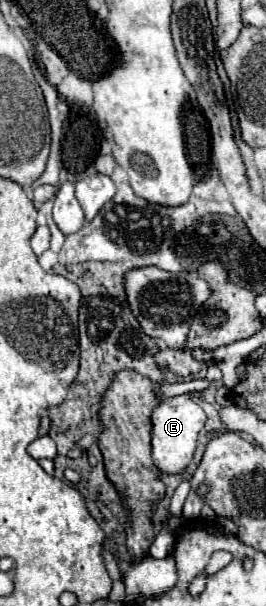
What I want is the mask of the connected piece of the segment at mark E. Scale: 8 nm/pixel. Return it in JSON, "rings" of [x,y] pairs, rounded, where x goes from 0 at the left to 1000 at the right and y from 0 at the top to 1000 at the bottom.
{"rings":[[[658,653],[658,657],[628,657],[613,660],[575,686],[568,686],[568,700],[575,700],[575,766],[620,779],[620,782],[673,782],[688,779],[711,762],[726,759],[733,749],[733,736],[741,736],[741,719],[756,713],[756,706],[771,703],[778,686],[763,680],[763,673],[718,660],[718,653]]]}

